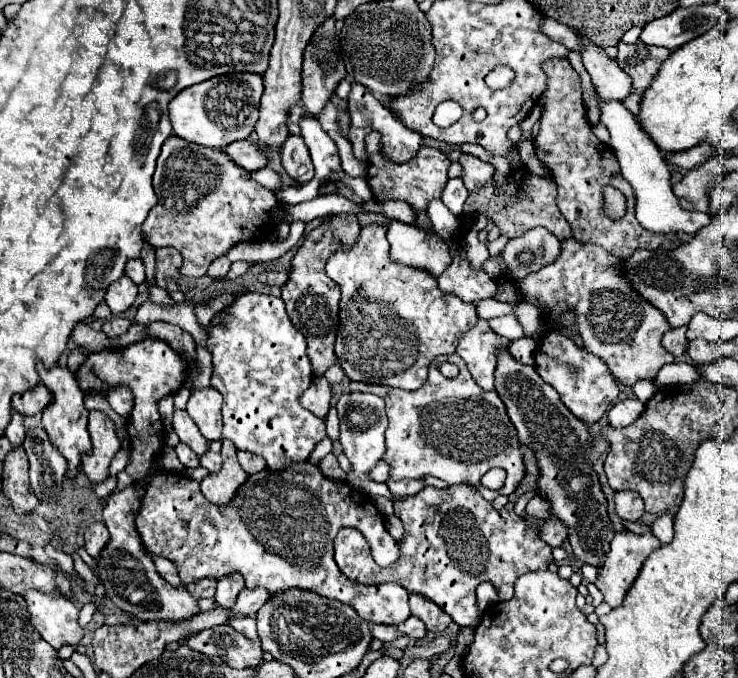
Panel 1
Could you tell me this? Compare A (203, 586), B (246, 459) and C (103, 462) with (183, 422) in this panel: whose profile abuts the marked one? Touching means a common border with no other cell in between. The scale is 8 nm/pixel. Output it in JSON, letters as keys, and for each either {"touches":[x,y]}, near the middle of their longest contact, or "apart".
{"A":"apart","B":"apart","C":"apart"}

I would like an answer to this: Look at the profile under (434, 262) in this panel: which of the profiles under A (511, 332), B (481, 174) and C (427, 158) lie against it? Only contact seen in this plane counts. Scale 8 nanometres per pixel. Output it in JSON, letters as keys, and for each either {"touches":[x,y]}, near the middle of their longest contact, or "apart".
{"A":"apart","B":"apart","C":{"touches":[422,228]}}

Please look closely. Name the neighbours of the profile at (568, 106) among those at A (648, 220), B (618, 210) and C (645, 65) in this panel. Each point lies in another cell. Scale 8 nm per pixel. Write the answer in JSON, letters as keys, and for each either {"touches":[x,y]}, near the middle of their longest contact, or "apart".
{"A":{"touches":[635,197]},"B":{"touches":[602,202]},"C":"apart"}

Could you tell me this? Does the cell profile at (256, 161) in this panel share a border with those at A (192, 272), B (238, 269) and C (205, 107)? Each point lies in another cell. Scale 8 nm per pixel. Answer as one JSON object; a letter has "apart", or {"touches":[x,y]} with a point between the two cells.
{"A":{"touches":[234,162]},"B":"apart","C":{"touches":[233,142]}}

